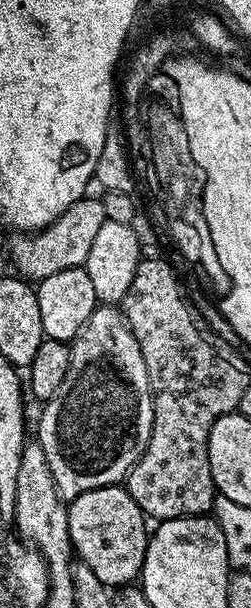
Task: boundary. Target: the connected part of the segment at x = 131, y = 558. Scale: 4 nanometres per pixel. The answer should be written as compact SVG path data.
M125 486L101 487L80 493L69 500L66 512L73 554L100 577L103 585L117 589L133 584L141 576L148 542L148 519L142 514L140 505L132 501Z

